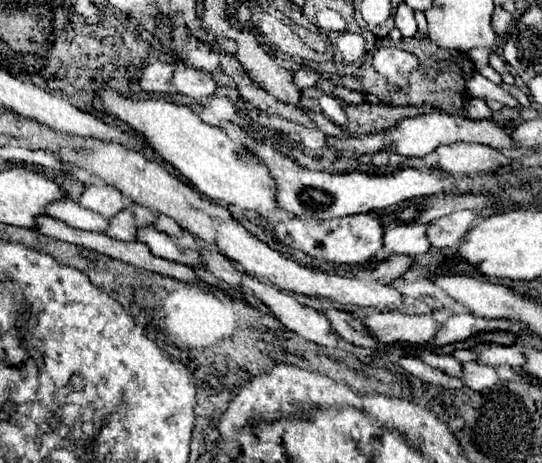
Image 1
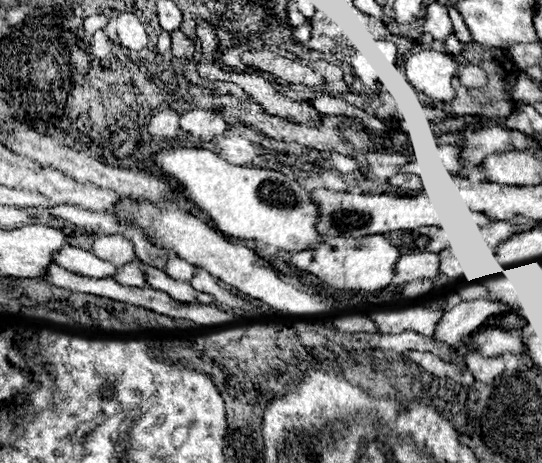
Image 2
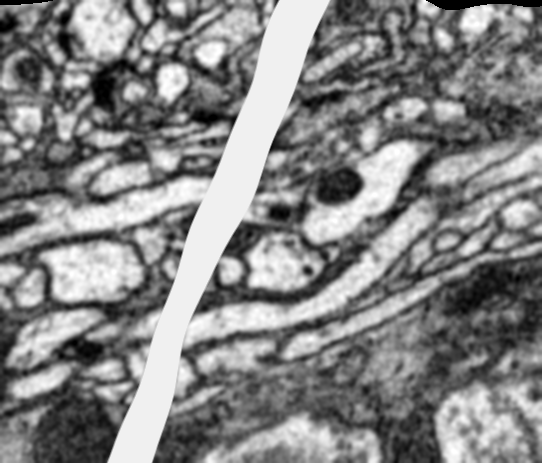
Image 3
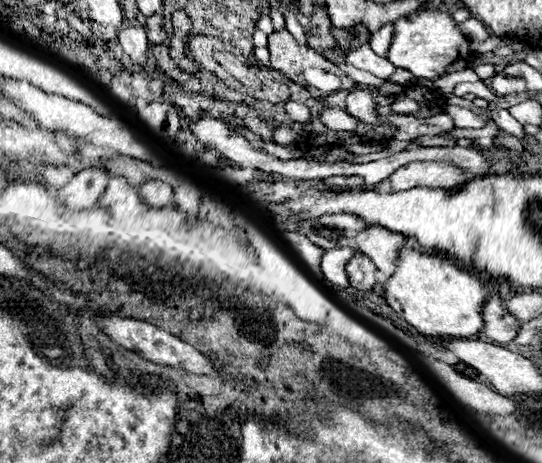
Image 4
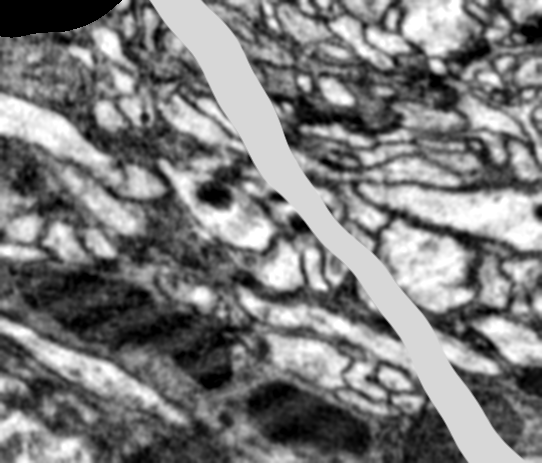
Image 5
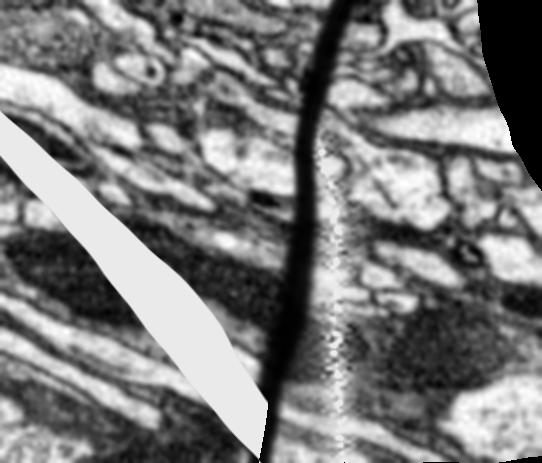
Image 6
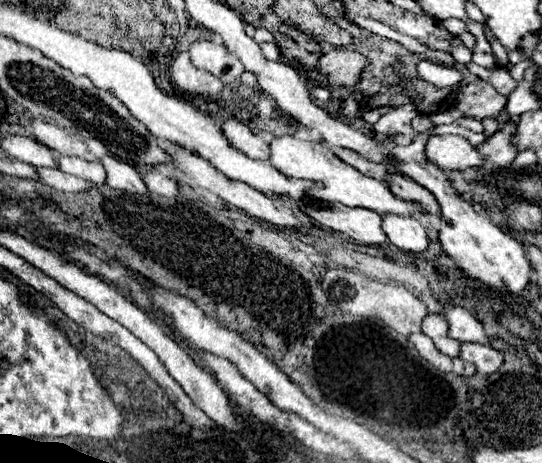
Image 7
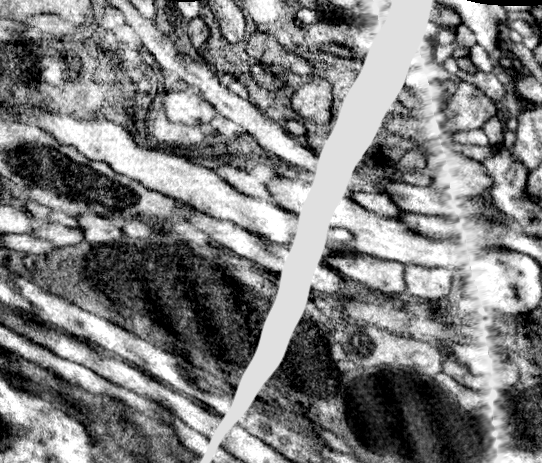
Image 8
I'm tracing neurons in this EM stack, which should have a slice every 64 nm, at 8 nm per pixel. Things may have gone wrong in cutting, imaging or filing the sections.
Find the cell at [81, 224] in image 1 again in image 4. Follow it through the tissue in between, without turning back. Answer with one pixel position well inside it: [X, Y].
[31, 202]

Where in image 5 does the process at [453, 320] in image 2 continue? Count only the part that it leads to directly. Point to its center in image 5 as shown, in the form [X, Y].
[362, 379]

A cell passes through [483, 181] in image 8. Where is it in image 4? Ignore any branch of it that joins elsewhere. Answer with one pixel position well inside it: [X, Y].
[411, 175]

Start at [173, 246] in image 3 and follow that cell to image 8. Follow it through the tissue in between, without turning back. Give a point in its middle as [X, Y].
[431, 284]

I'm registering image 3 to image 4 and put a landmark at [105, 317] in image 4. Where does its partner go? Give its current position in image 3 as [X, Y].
[503, 334]

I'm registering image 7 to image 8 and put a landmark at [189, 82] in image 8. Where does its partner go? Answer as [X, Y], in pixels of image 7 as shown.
[215, 31]

